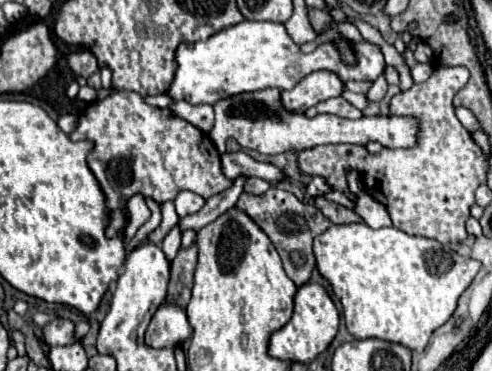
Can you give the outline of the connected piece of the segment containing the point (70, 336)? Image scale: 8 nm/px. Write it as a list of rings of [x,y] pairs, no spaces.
[[[58,318],[58,320],[54,320],[42,328],[42,336],[44,336],[46,344],[50,344],[50,346],[58,346],[58,344],[64,346],[64,344],[82,342],[80,338],[76,338],[74,330],[76,330],[76,326],[72,320],[60,320]]]

